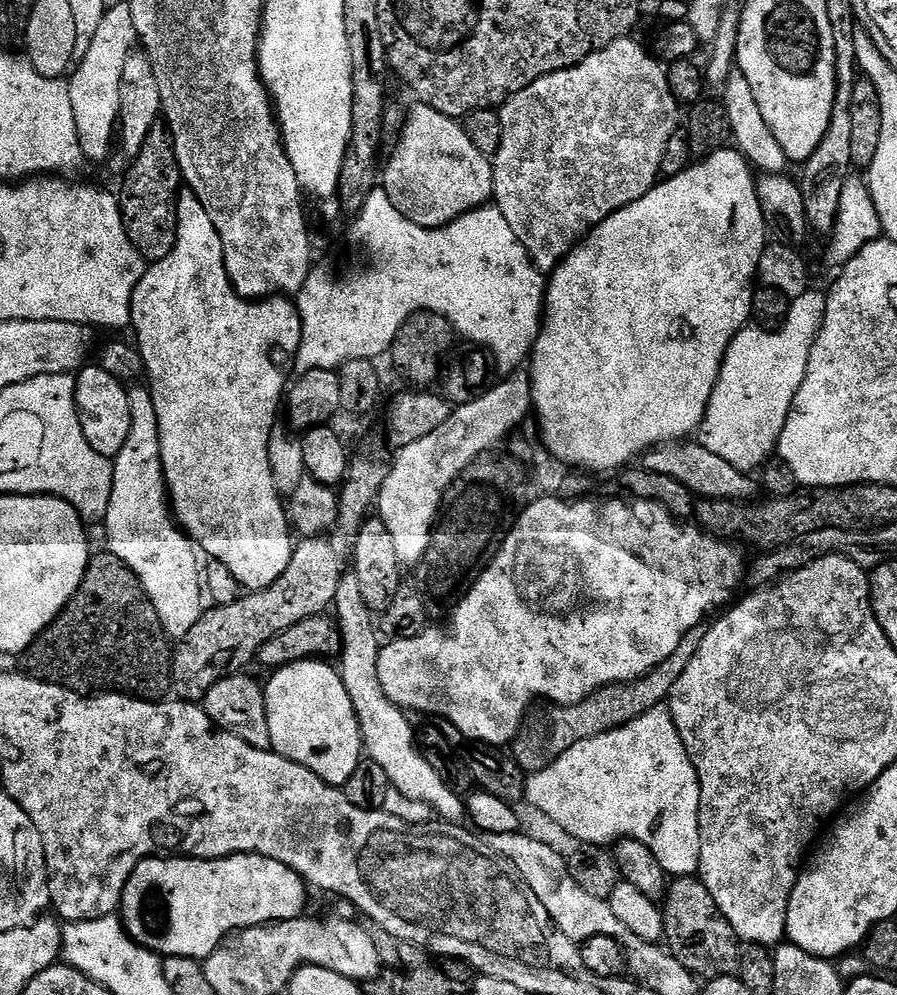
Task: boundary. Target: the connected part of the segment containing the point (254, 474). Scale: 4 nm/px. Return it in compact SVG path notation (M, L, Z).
M191 190L181 191L176 207L176 245L166 258L155 261L145 271L142 282L134 290L132 299L131 331L136 331L134 337L142 354L144 363L143 375L146 386L154 398L154 411L158 413L158 434L162 446L162 466L164 480L168 483L170 507L174 519L185 532L191 536L200 536L200 496L240 496L240 492L252 492L252 496L272 496L274 478L270 474L270 454L268 443L272 437L273 428L277 427L276 415L281 415L282 401L289 387L288 371L294 368L294 357L302 342L302 322L300 312L291 299L283 296L273 296L266 300L246 300L232 289L230 278L226 274L226 262L222 250L222 238L218 238L218 230L214 230L214 222L210 222L210 214L206 214L206 206L198 202Z

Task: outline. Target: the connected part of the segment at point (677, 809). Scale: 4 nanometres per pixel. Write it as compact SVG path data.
M667 707L643 712L626 726L570 746L550 766L527 777L526 800L581 845L612 846L625 838L637 840L654 850L654 858L662 862L669 877L696 876L700 871L700 783Z

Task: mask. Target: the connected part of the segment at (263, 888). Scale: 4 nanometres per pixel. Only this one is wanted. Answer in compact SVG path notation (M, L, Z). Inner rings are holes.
M253 852L223 856L221 860L195 858L165 858L157 854L138 862L134 874L124 887L118 915L124 922L124 931L134 942L149 948L161 957L181 956L205 961L224 939L241 928L257 928L260 924L275 924L278 920L298 920L305 915L309 889L304 878L290 866L274 862L274 858Z

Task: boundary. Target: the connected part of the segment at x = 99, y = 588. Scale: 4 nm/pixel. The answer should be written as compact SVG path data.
M101 550L89 559L82 586L78 586L74 598L70 598L67 606L60 611L60 617L52 623L51 630L43 632L22 653L23 671L36 680L57 684L71 692L123 692L134 694L137 700L160 702L173 691L173 651L170 637L164 633L162 622L138 578L113 552Z

